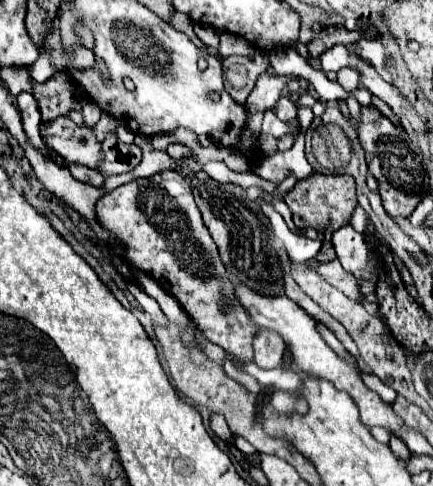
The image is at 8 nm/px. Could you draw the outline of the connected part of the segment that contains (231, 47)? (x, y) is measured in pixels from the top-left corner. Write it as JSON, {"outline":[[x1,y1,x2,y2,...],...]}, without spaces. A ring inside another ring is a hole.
{"outline":[[225,33,223,41,219,45,219,57,225,59,229,55,245,55,249,57,255,49,251,47,251,43,247,43,243,37,237,37,233,33]]}

